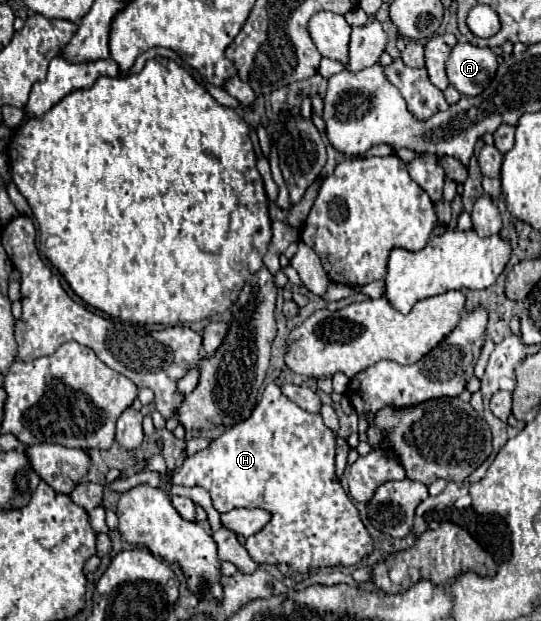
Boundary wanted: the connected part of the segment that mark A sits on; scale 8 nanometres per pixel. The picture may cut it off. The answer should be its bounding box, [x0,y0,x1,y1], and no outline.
[446,42,498,96]

